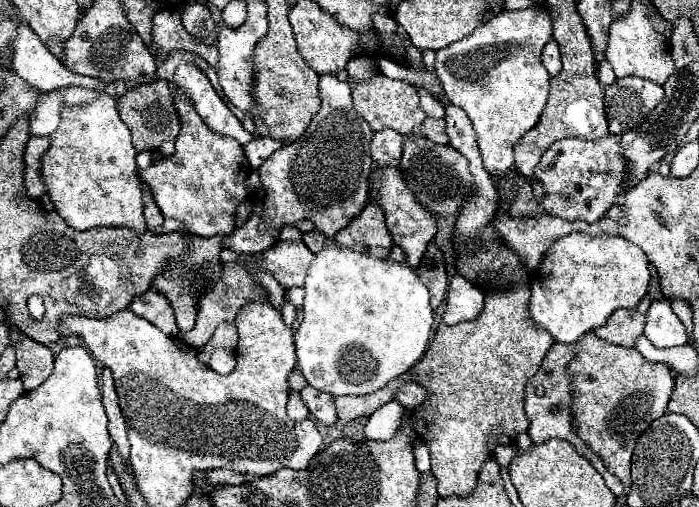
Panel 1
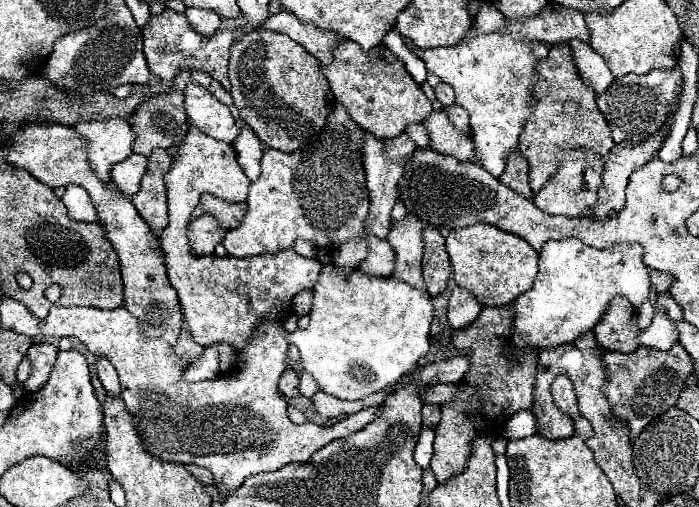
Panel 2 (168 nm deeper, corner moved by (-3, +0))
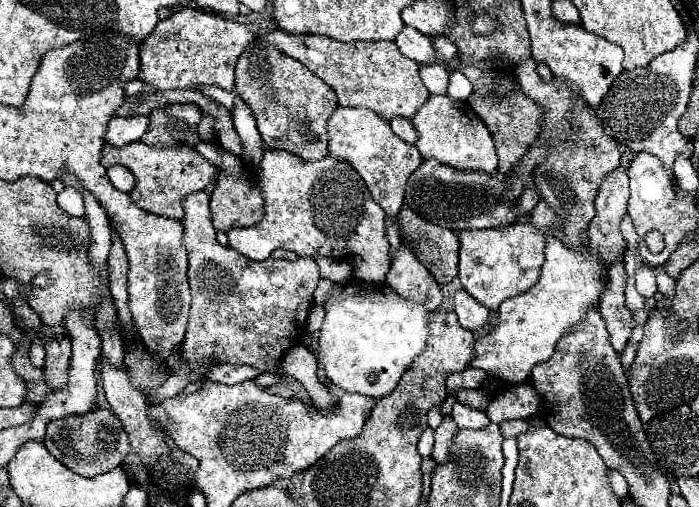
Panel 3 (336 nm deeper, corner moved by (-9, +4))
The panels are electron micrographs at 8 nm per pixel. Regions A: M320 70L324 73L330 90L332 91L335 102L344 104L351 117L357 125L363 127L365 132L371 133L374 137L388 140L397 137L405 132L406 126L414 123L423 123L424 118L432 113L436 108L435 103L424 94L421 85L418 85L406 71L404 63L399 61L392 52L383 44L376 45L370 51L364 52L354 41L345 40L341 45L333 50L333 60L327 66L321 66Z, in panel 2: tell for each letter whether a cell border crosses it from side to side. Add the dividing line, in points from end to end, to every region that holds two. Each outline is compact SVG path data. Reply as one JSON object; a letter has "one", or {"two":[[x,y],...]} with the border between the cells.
{"A":"one"}

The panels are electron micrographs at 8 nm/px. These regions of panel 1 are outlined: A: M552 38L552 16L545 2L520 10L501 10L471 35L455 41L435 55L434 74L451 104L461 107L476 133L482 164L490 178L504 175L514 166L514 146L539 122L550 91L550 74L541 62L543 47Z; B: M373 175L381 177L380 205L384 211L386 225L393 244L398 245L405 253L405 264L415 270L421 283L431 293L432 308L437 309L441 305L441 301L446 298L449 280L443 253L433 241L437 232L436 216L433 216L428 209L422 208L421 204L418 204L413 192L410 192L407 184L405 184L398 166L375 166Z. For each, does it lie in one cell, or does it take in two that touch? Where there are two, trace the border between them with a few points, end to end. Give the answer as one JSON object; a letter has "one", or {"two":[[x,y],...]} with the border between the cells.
{"A":"one","B":{"two":[[432,239],[426,245],[415,270]]}}

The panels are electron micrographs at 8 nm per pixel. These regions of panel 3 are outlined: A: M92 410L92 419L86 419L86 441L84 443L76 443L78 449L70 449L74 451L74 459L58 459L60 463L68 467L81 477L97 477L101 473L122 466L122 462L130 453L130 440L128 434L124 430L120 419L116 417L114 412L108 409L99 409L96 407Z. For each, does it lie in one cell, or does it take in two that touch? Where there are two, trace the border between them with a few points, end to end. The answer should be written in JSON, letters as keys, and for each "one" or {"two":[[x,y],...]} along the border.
{"A":"one"}

